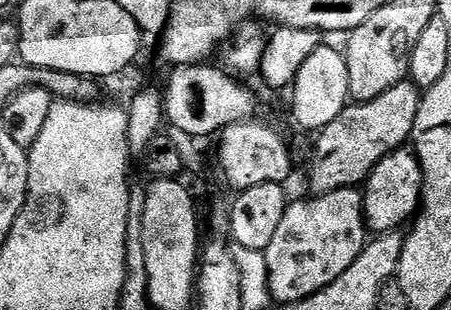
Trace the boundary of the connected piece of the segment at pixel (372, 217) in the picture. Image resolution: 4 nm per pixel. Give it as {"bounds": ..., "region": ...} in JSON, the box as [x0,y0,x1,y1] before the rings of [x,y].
{"bounds":[362,146,423,233],"region":[[[404,146],[393,150],[369,174],[362,185],[363,218],[372,233],[397,232],[418,213],[423,199],[423,171],[419,159],[410,147]]]}

